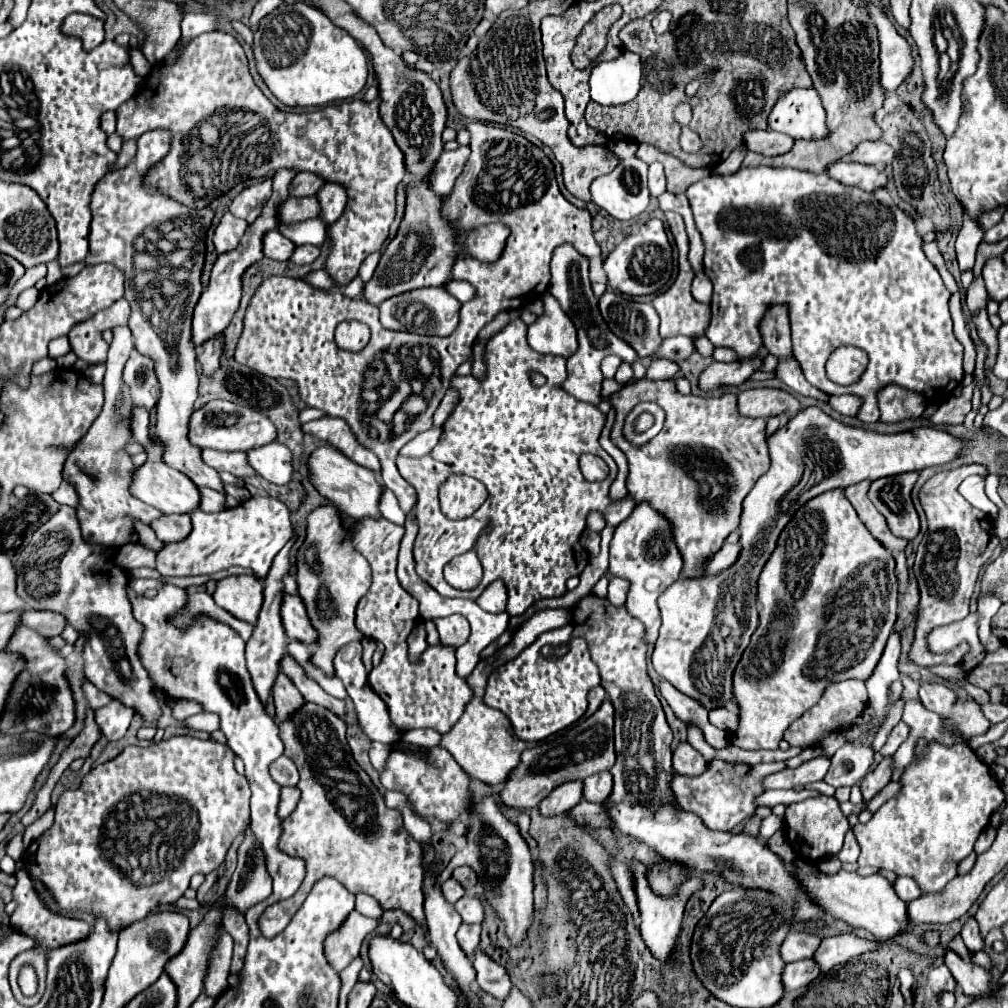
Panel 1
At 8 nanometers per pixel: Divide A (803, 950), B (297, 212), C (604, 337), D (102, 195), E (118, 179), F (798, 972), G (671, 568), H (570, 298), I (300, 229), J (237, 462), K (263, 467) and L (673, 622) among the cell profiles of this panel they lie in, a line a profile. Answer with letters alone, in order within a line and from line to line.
A
B
C H
D E
F
G
I
J
K
L

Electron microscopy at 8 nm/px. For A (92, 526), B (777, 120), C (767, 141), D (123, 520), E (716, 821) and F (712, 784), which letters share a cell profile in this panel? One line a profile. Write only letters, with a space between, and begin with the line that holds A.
A D
B
C
E F

